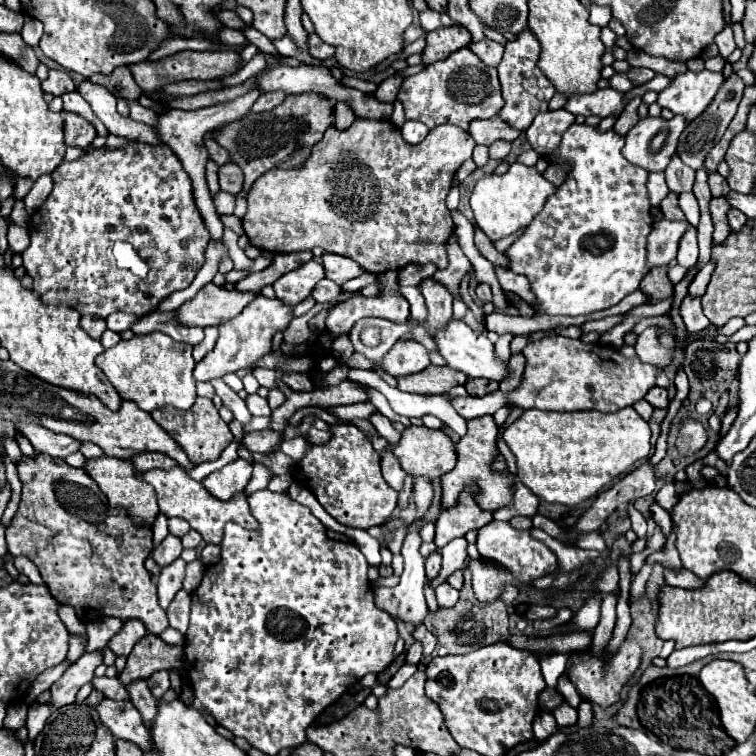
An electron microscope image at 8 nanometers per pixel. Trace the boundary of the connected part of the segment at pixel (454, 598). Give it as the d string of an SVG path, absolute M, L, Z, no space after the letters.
M444 582L444 584L440 584L440 586L436 588L436 598L438 598L438 604L440 604L440 606L450 608L450 606L454 606L454 604L458 602L460 592L454 590L450 584Z

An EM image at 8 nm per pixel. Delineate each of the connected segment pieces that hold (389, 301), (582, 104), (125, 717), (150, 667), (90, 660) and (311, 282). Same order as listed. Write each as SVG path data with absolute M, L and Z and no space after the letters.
M396 272L378 274L382 284L382 294L378 298L352 298L338 306L334 306L328 312L326 318L326 332L332 336L332 340L350 334L354 324L362 318L384 318L390 322L408 322L410 318L410 306L406 298L402 298L396 292Z
M604 88L592 94L574 94L568 98L564 108L576 116L582 114L582 116L606 118L606 116L620 116L624 106L626 100L622 92L614 88Z
M102 700L96 706L100 720L104 722L104 726L110 728L110 732L116 738L134 742L138 746L142 746L142 750L150 750L150 734L148 728L142 724L142 718L138 714L138 710L134 710L132 702L110 702L110 700Z
M146 634L128 654L124 670L116 676L124 686L134 680L146 680L154 672L184 666L184 648L164 644L158 636Z
M90 652L80 656L64 674L58 682L50 686L50 706L52 708L62 708L66 704L74 704L78 690L94 678L94 668L102 664L102 654L100 652Z
M310 260L298 270L292 270L290 274L284 274L282 278L278 278L272 284L272 288L278 300L282 300L286 306L296 306L312 294L312 290L322 278L324 278L324 266Z

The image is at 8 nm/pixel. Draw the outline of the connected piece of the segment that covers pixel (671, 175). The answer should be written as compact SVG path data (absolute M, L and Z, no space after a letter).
M678 154L672 156L668 168L666 168L666 184L672 192L692 192L694 186L694 178L696 178L696 170L692 170L690 166L686 166Z

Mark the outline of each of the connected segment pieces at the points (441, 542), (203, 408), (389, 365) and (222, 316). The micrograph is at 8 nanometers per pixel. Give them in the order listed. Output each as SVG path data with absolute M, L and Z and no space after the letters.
M474 482L468 484L466 490L462 490L458 502L452 508L442 510L438 522L436 522L436 538L434 544L438 548L444 548L450 540L464 536L470 530L478 530L492 522L492 514L482 510L474 498L472 490Z
M197 397L194 406L187 411L178 410L172 406L164 406L152 411L151 416L163 429L174 436L174 440L184 448L184 452L188 454L188 458L194 464L216 460L222 454L222 450L234 440L228 424L220 418L218 410L212 400L208 398Z
M398 340L394 348L380 360L378 366L390 376L402 378L402 376L418 374L424 368L428 368L430 358L428 358L428 350L416 340L410 340L410 342Z
M206 284L192 300L176 310L178 320L188 326L220 326L238 316L256 296L256 292L238 292Z

